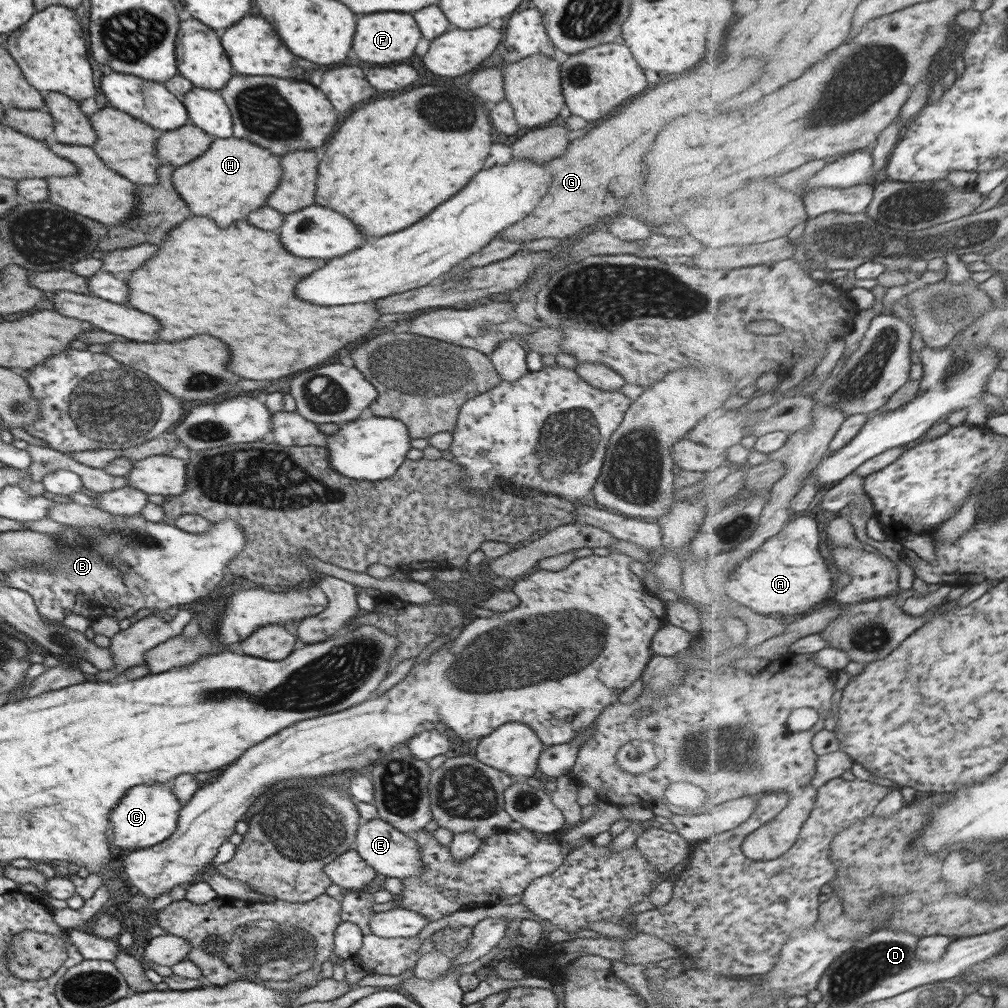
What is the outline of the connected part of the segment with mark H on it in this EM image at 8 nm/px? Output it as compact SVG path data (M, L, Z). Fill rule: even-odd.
M213 138L209 147L203 151L203 154L191 160L187 164L175 167L171 171L171 184L175 192L179 194L183 202L187 204L191 216L204 216L215 222L215 226L226 227L233 221L245 220L247 214L251 211L265 205L267 195L275 190L279 179L281 179L281 166L279 159L267 150L263 150L257 144L251 144L249 140L243 138Z

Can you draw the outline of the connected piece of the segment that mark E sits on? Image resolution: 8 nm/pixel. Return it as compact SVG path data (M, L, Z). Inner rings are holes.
M379 818L361 822L357 827L353 848L357 854L376 873L389 878L409 878L419 876L423 870L423 861L419 853L419 845L409 839L405 833L399 832L390 824Z

